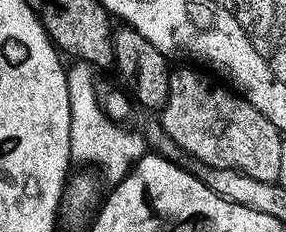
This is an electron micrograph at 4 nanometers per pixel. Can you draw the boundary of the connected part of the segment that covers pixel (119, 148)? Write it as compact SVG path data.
M77 62L75 66L76 67L74 68L71 66L66 73L66 80L68 81L68 103L70 105L70 116L72 117L72 125L70 126L70 158L71 160L73 160L75 164L91 163L92 166L98 167L99 172L97 171L97 174L99 176L101 176L100 174L102 174L103 177L107 179L107 184L113 185L115 183L120 182L120 180L123 179L123 177L129 173L130 168L133 167L134 164L137 163L143 155L147 154L148 144L146 142L146 137L141 130L129 131L129 126L114 122L114 120L106 114L103 104L100 102L100 95L98 99L98 87L96 84L94 84L94 74L96 74L95 68L89 65L88 63L84 62Z

